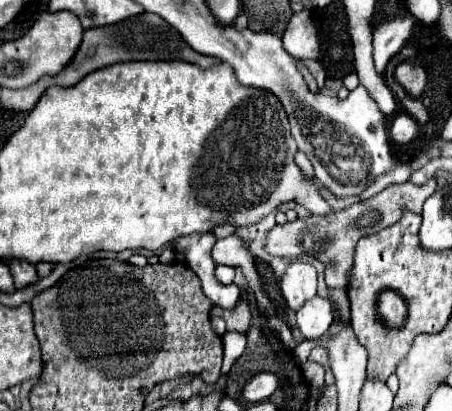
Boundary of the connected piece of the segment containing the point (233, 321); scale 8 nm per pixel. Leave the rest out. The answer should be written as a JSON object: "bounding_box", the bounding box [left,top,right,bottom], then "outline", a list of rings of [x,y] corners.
{"bounding_box":[212,301,250,333],"outline":[[[240,301],[238,309],[234,309],[234,313],[226,313],[224,309],[212,307],[212,317],[222,317],[226,321],[226,331],[246,333],[248,327],[250,327],[250,307],[248,307],[248,301]]]}

